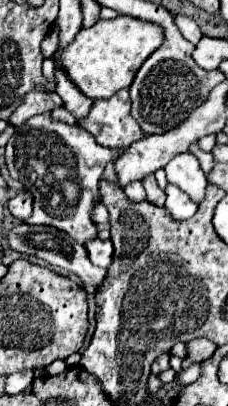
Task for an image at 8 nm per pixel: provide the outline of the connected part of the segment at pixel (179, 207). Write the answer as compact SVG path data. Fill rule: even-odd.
M172 184L166 186L166 210L176 220L192 218L196 214L196 208L198 204L192 202L192 198L188 198L188 194L184 194L178 186L172 186Z

